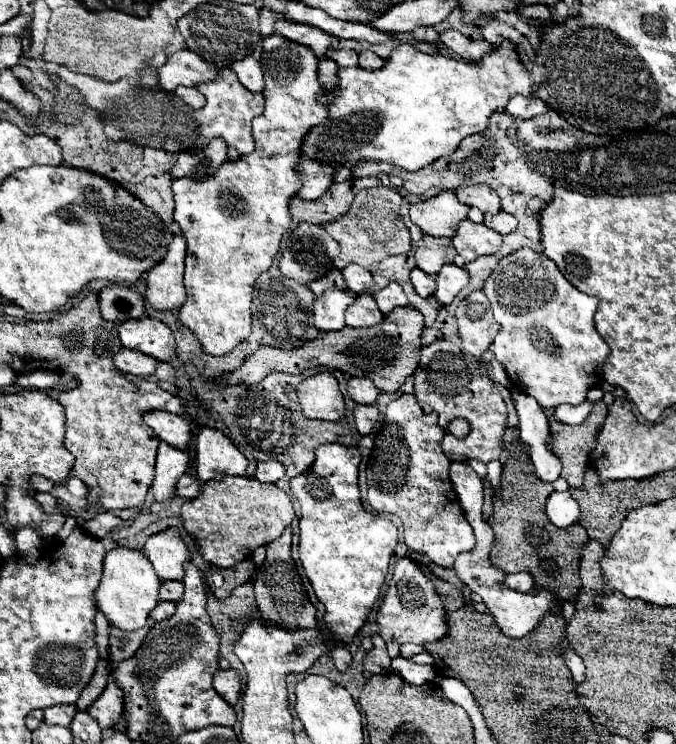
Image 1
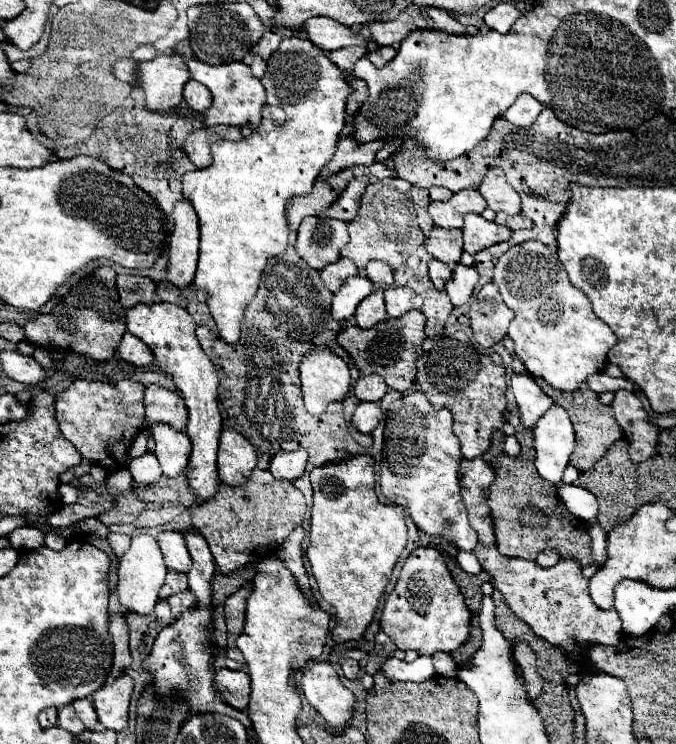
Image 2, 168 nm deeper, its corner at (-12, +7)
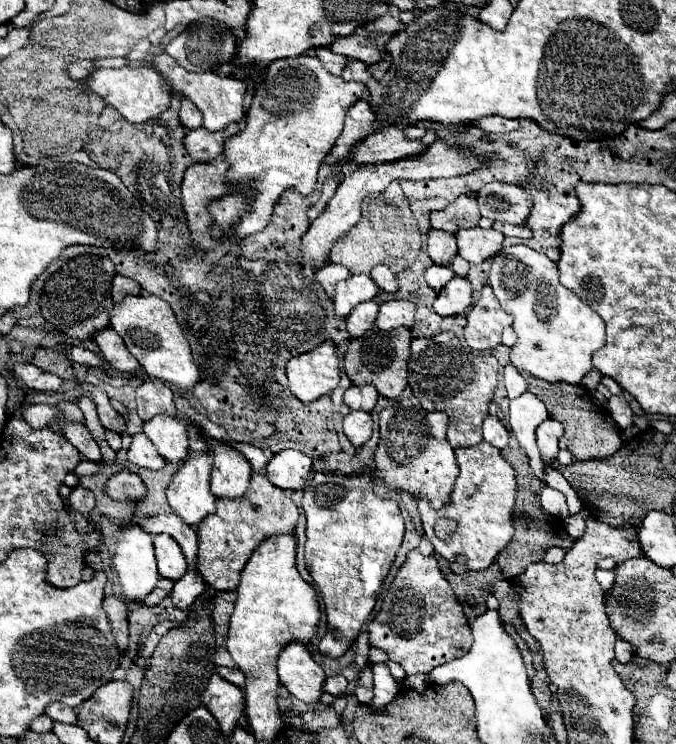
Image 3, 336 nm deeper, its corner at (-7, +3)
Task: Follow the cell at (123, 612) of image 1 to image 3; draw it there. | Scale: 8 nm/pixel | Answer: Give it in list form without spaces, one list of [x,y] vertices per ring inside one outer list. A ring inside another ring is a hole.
[[[131,524],[117,532],[113,568],[119,574],[127,602],[141,602],[157,584],[157,564],[153,536],[141,526]]]

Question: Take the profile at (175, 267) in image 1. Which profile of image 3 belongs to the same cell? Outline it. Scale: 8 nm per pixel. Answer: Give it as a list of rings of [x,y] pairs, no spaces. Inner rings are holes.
[[[215,160],[213,164],[189,166],[181,184],[181,192],[183,192],[183,210],[187,214],[187,224],[195,244],[199,244],[201,250],[217,248],[221,240],[215,240],[211,236],[211,214],[207,212],[207,200],[217,200],[219,196],[223,196],[223,192],[227,192],[227,162]]]

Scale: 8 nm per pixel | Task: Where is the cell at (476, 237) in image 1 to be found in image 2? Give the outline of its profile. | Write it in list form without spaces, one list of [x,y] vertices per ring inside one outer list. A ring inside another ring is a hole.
[[[480,214],[464,216],[462,232],[464,232],[464,250],[468,254],[476,254],[488,246],[506,242],[512,238],[512,230],[498,226],[496,222],[490,222],[490,220],[482,218]]]

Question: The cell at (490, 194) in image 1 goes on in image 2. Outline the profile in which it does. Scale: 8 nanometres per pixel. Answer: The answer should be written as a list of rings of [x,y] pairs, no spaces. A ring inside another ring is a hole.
[[[494,168],[484,176],[482,184],[478,186],[478,192],[486,198],[488,208],[492,208],[494,212],[520,214],[520,196],[508,184],[508,180],[500,168]]]

